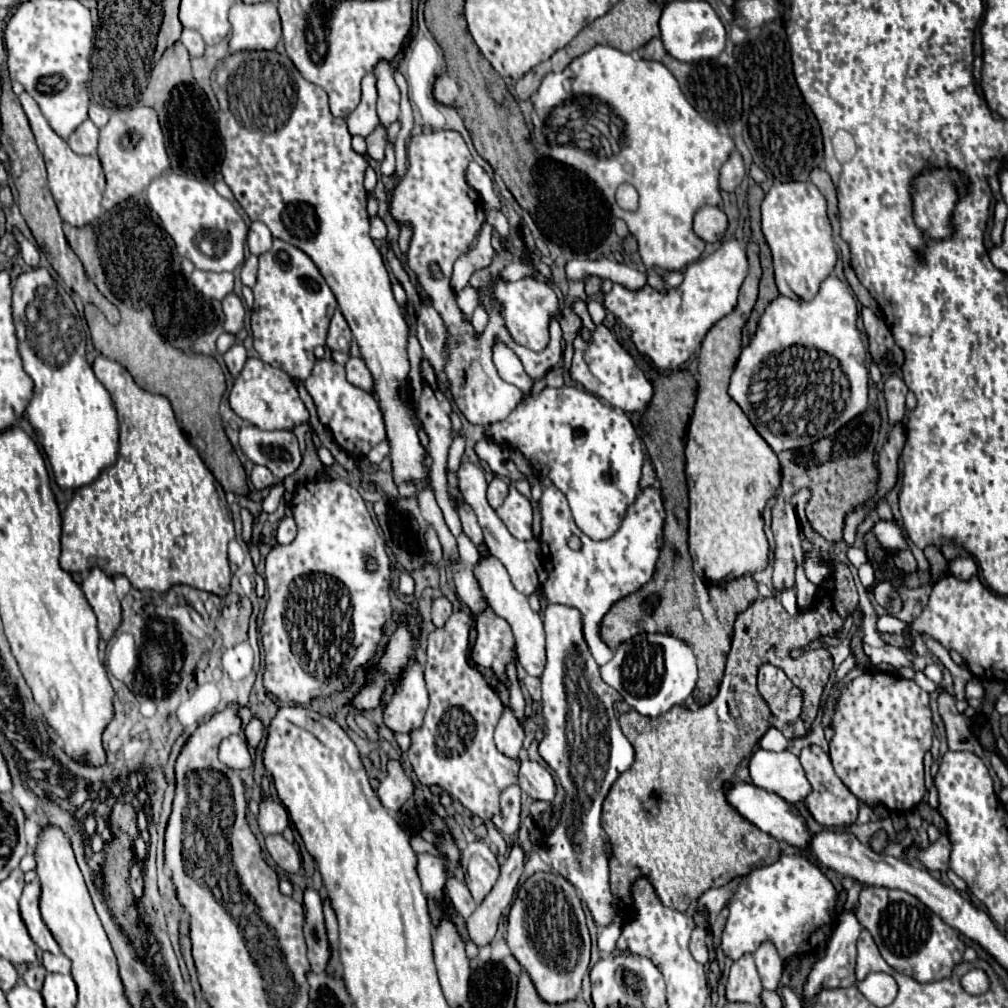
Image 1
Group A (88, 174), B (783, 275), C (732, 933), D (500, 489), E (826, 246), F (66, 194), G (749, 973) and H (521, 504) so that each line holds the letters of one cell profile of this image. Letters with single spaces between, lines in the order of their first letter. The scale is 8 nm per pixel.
A F
B E
C
D
G
H

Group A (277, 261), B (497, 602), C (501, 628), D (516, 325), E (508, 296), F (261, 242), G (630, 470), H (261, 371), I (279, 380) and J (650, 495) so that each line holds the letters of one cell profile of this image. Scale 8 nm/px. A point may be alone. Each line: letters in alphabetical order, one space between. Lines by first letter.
A
B
C
D E
F
G
H I
J

